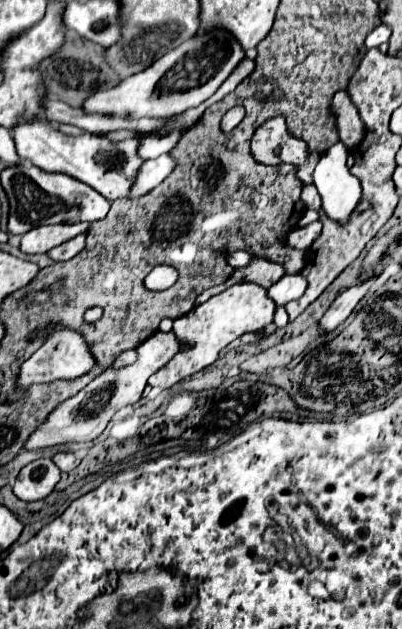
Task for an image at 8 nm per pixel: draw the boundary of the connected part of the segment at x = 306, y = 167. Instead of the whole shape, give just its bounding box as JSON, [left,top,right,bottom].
[251,115,319,185]

